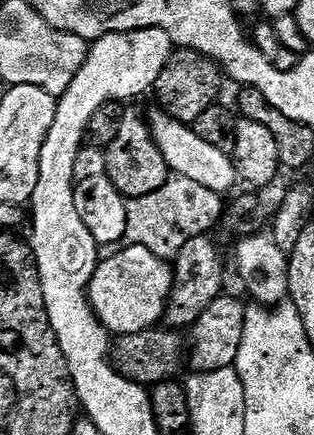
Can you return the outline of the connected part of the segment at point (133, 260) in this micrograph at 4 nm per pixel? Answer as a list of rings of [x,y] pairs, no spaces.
[[[129,244],[117,251],[121,250],[98,263],[88,290],[94,311],[110,333],[118,337],[158,327],[175,285],[175,272],[168,259],[157,256],[142,244]]]

